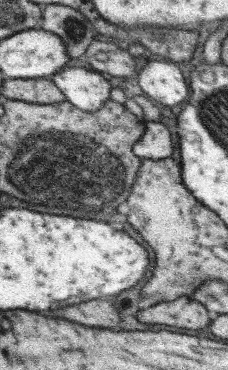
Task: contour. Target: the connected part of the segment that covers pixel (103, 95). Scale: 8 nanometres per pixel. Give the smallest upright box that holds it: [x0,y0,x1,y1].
[50,67,113,112]

